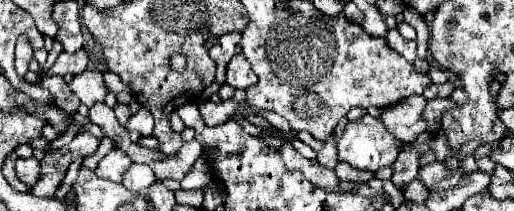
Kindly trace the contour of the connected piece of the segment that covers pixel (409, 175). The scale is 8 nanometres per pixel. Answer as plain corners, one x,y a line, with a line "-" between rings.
421,132
413,142
409,142
405,146
405,150
401,150
397,162
393,164
393,184
399,188
405,188
411,180
417,178
419,174
419,158
431,148
431,140
433,136
429,132

